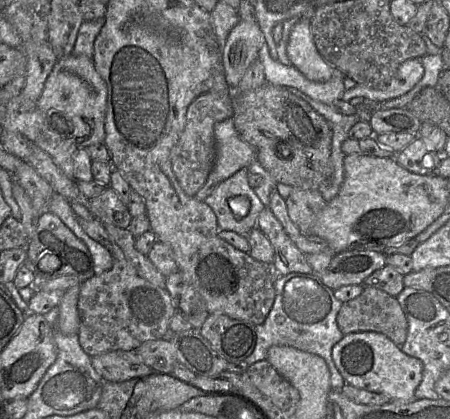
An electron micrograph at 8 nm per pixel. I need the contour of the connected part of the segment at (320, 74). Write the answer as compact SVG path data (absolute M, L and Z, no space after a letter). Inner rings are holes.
M301 18L293 26L287 44L287 55L291 65L307 79L326 82L340 70L330 66L318 52L314 43L309 19Z

